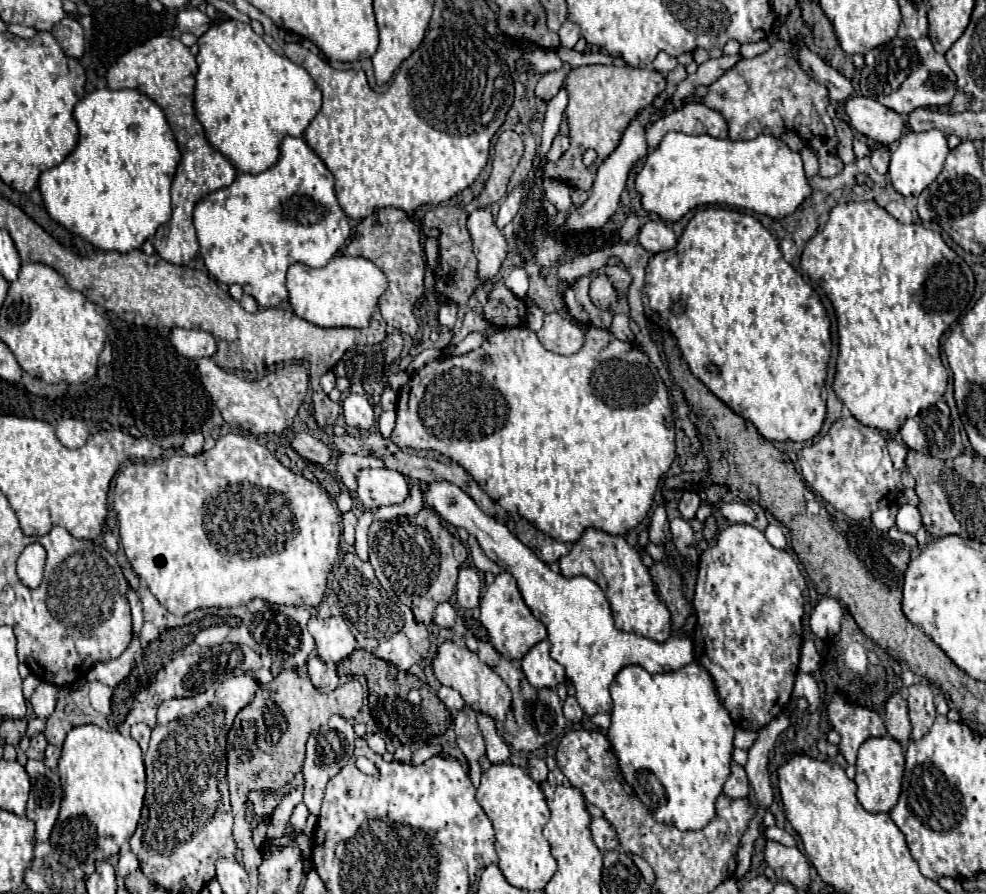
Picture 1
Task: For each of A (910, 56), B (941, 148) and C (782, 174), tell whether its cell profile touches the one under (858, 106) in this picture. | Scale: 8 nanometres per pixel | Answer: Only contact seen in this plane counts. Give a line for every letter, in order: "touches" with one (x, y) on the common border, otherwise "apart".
A: touches (883, 104)
B: touches (898, 139)
C: apart

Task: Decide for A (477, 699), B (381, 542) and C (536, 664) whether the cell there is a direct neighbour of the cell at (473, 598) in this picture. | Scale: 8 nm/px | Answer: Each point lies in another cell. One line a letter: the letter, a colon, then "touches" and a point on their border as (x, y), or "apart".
A: apart
B: touches (457, 578)
C: apart

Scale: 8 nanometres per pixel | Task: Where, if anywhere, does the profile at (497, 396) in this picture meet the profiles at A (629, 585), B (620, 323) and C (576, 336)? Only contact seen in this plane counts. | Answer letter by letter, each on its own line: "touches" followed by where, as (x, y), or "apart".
A: touches (597, 529)
B: touches (619, 338)
C: touches (558, 353)

